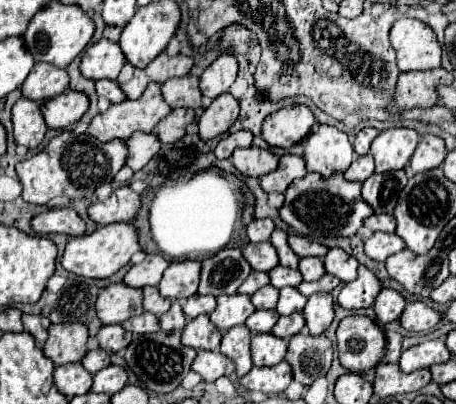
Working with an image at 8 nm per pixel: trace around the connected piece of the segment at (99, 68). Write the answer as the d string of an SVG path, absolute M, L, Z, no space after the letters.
M101 39L91 45L81 59L81 73L87 79L117 79L121 67L127 63L119 43Z

